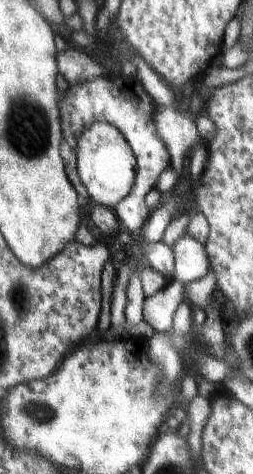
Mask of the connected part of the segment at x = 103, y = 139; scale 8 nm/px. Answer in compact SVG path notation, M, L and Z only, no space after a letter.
M98 120L82 130L75 151L78 176L86 186L92 201L100 206L114 209L118 202L122 202L130 194L136 178L137 162L124 136L112 124Z

